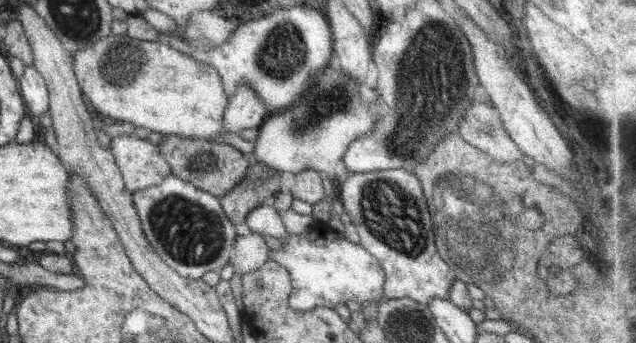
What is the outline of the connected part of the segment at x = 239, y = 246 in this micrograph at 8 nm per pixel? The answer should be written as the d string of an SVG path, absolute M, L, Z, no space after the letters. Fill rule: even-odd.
M260 235L237 236L233 249L231 262L236 275L254 272L264 266L270 257L270 248Z

